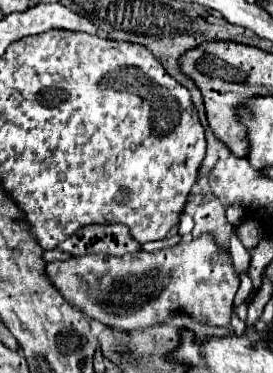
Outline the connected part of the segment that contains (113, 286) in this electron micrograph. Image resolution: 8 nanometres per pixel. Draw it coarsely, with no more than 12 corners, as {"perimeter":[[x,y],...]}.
{"perimeter":[[212,234],[84,254],[46,276],[124,332],[188,314],[228,326],[240,286]]}

